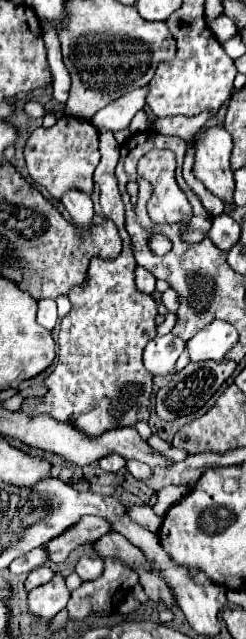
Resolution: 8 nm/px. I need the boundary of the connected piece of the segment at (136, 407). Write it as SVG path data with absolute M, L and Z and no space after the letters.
M103 130L101 162L93 178L101 188L103 214L119 228L123 250L111 262L91 258L87 284L73 286L71 294L67 294L73 308L65 318L61 318L57 364L55 370L43 380L47 394L25 398L23 406L19 408L23 414L51 414L55 420L75 422L75 428L83 430L83 434L91 438L97 438L103 434L103 430L147 422L153 392L153 374L145 370L141 354L145 344L157 334L155 316L159 312L153 296L143 294L135 286L135 258L131 254L131 238L125 230L125 206L121 202L115 178L117 160L119 142L115 140L113 132Z

